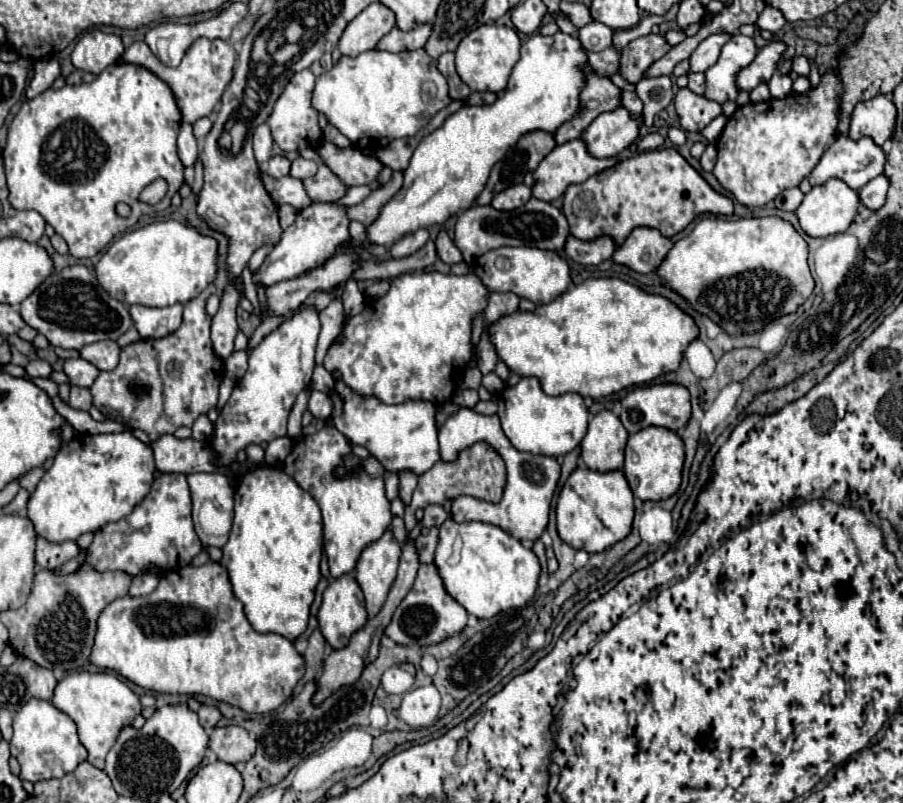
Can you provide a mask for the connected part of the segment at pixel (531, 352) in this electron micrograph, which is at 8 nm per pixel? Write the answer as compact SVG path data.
M586 279L570 287L552 303L540 305L536 311L502 317L490 327L490 341L498 357L522 377L538 377L546 395L558 397L564 393L578 393L582 397L606 397L622 389L648 383L664 373L676 371L686 347L698 339L698 325L676 303L662 295L646 293L622 279Z

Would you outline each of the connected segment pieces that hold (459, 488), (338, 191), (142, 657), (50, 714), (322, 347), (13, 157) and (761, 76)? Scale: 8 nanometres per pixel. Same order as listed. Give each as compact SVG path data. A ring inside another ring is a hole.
M478 441L458 453L454 461L436 461L432 469L420 475L418 481L418 493L413 493L410 505L405 508L404 522L407 531L411 531L416 525L415 511L424 509L426 505L438 503L444 505L446 501L452 501L460 495L470 495L488 503L498 503L502 499L502 491L506 485L506 467L498 451L494 451L488 443Z
M320 165L318 173L310 179L304 181L306 191L310 193L310 197L318 203L336 203L338 199L342 199L346 195L346 185L338 179L336 173L330 171L328 165Z
M208 561L206 565L200 565L200 567L184 567L184 569L178 569L178 571L164 573L160 577L160 581L158 581L158 587L146 597L130 597L130 595L126 595L126 597L120 597L118 601L112 601L102 611L102 617L98 619L98 637L94 639L94 653L92 653L90 661L94 665L98 665L98 667L106 667L106 669L112 669L112 671L120 673L122 677L130 679L132 683L136 683L136 685L140 685L144 689L158 691L158 693L172 693L172 695L190 695L190 697L204 695L204 697L210 697L214 701L224 701L228 705L240 707L246 713L268 713L268 711L280 707L292 695L292 689L296 687L296 683L302 679L302 675L306 671L306 661L294 649L292 641L288 641L286 637L276 635L276 633L256 633L252 629L250 621L244 615L242 603L232 593L232 585L230 585L226 567L222 563L216 563L216 561Z
M30 699L16 713L10 751L22 767L20 779L26 779L32 783L64 777L70 771L74 771L88 757L86 747L78 739L76 723L64 711L56 709L50 701L42 701L42 699Z
M333 300L324 311L320 311L320 323L322 323L322 331L320 331L318 349L316 349L316 363L318 365L322 365L330 343L338 337L338 333L342 329L342 323L344 323L342 305L334 305Z
M116 63L116 65L110 65L106 67L92 83L82 83L82 85L66 85L62 89L48 89L44 91L42 95L38 95L36 99L32 101L26 101L18 115L14 117L10 129L8 129L8 141L6 141L6 147L2 151L4 155L4 167L6 167L6 179L8 179L8 189L10 189L10 203L14 205L14 209L36 209L44 219L46 223L50 223L58 235L62 235L70 247L70 255L74 257L94 257L100 249L104 249L116 235L120 233L126 233L128 229L134 227L134 223L138 221L140 215L144 213L156 213L156 211L162 211L170 205L170 199L172 195L182 187L184 183L184 165L178 157L178 147L176 147L176 129L180 127L180 111L176 111L176 99L174 99L174 93L172 89L160 79L156 77L152 71L148 71L146 67L140 67L140 65L130 65L130 63ZM156 179L164 179L168 183L168 193L164 195L164 199L156 205L148 205L148 203L142 203L140 201L140 193L146 185L150 185L152 181ZM116 203L128 203L130 205L130 221L124 221L124 217L120 217L116 213Z
M770 41L764 49L758 51L756 59L738 73L738 87L742 91L752 91L760 83L768 83L770 77L776 73L776 65L786 51L786 43Z

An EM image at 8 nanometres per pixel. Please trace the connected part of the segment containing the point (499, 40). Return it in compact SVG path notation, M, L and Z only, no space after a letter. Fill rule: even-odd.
M480 25L468 33L456 49L456 71L472 91L500 93L506 89L512 67L520 59L520 37L516 29L504 25Z

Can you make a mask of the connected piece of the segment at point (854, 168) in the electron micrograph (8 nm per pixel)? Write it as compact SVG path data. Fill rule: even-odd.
M840 135L824 151L824 155L820 157L818 165L812 169L808 179L810 179L810 185L822 185L830 177L836 177L836 179L842 179L852 189L862 189L868 181L872 181L874 177L884 173L884 163L886 163L886 153L880 145L874 143L874 139L862 137L858 141L852 141L848 135Z

